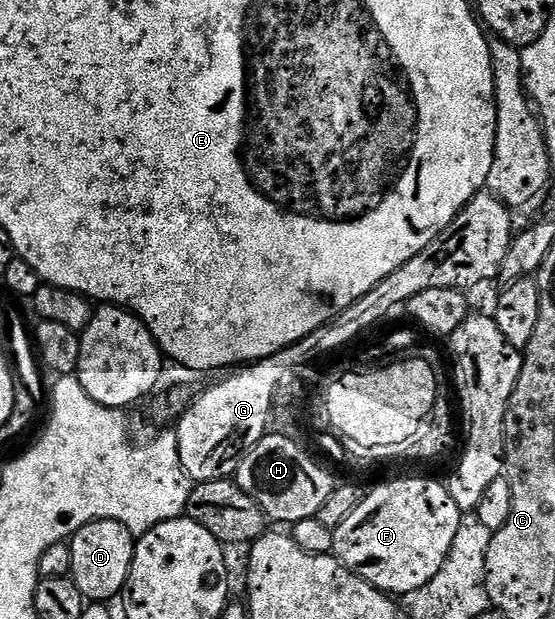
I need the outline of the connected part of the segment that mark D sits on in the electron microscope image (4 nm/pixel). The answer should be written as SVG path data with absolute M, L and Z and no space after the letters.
M91 520L86 527L78 530L70 537L72 544L72 574L70 580L81 592L85 601L108 602L111 596L119 597L125 591L128 574L132 569L132 553L134 551L134 537L132 533L113 520Z

